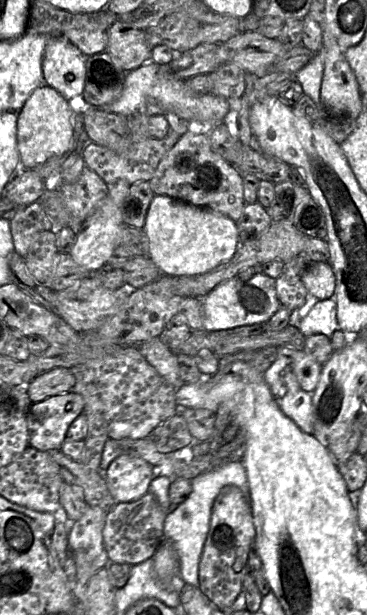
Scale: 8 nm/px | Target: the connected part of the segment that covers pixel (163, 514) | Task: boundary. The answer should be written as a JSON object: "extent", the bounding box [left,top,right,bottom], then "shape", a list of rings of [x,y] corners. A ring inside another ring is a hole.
{"extent":[102,493,168,566],"shape":[[[152,493],[132,502],[116,503],[108,509],[102,537],[109,560],[133,566],[152,558],[163,540],[167,514],[168,510],[161,507]]]}

